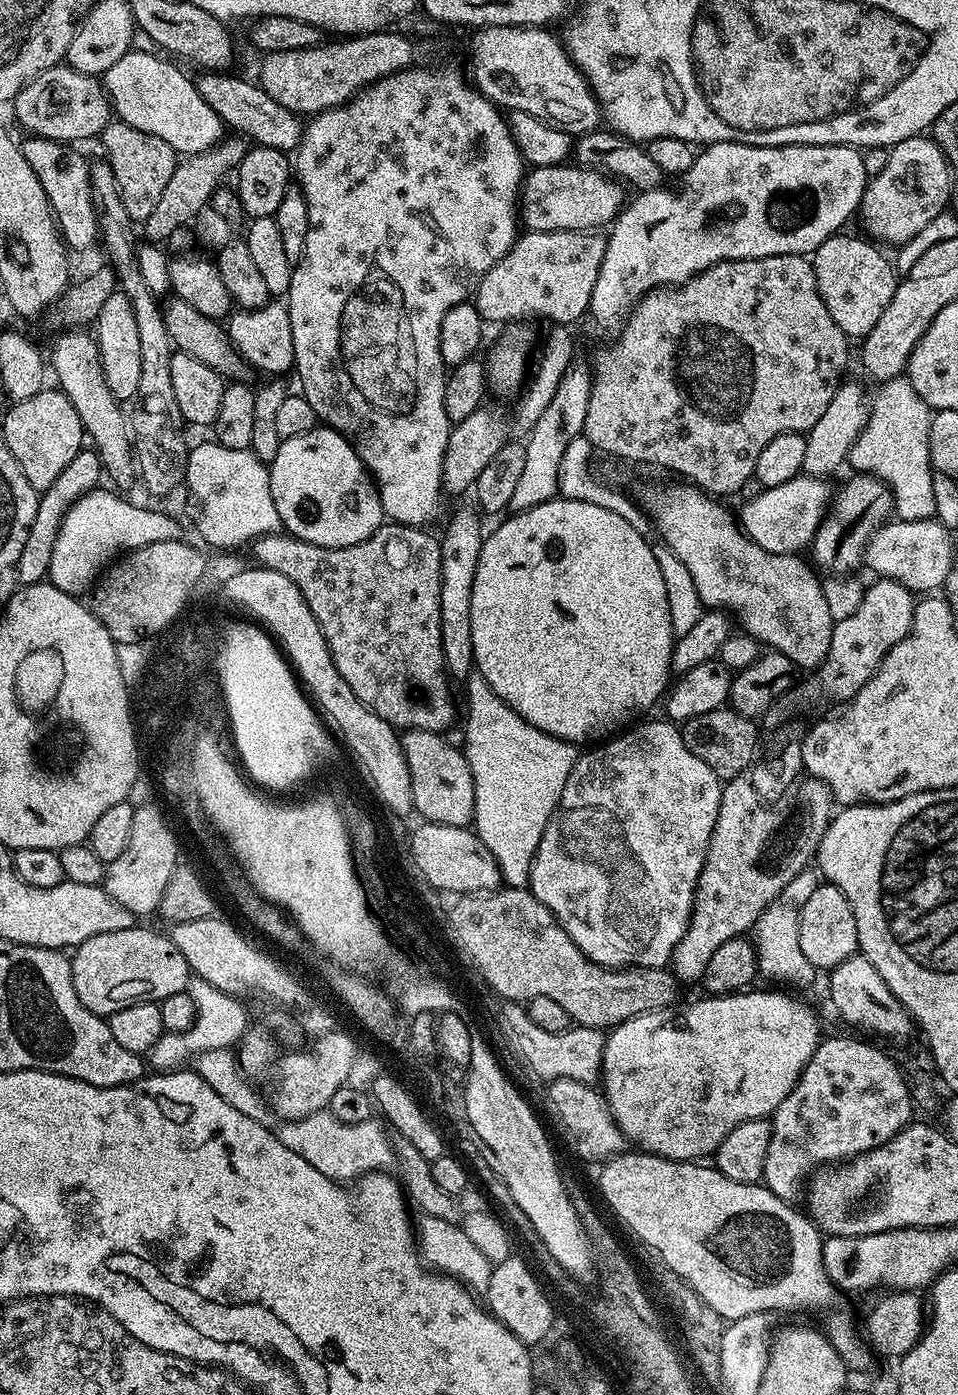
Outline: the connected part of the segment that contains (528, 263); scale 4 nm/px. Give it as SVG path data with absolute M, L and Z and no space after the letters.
M599 231L586 232L529 232L517 235L505 256L490 270L484 272L480 285L474 293L474 303L478 314L489 325L507 325L519 321L520 316L541 316L544 320L553 320L556 326L572 326L581 315L587 313L588 303L594 294L594 282L598 282L598 270L606 254L607 239Z

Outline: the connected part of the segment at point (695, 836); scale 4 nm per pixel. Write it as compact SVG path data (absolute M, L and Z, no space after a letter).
M664 718L652 720L649 724L639 724L577 755L576 764L570 770L570 778L566 778L562 798L542 834L542 842L538 842L528 883L528 888L536 895L538 902L551 910L554 918L564 927L566 934L570 934L578 948L595 964L601 964L604 968L662 968L671 961L678 942L682 942L682 934L686 934L688 923L692 920L698 878L706 862L710 838L714 834L720 809L722 781L714 774L714 770L710 770L710 766L706 766L706 762L702 762L702 758L698 758L698 754L690 754L690 746L686 746L683 731Z

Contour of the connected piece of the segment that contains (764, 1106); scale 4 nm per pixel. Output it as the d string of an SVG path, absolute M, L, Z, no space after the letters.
M752 991L696 1000L688 1009L647 1012L607 1033L602 1091L616 1125L636 1143L633 1145L667 1160L696 1162L704 1158L700 1156L711 1157L734 1126L771 1117L782 1098L794 1090L806 1062L820 1045L820 1020L810 1005L792 996Z

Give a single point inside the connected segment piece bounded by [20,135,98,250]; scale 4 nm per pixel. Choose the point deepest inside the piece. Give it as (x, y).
(65, 176)

